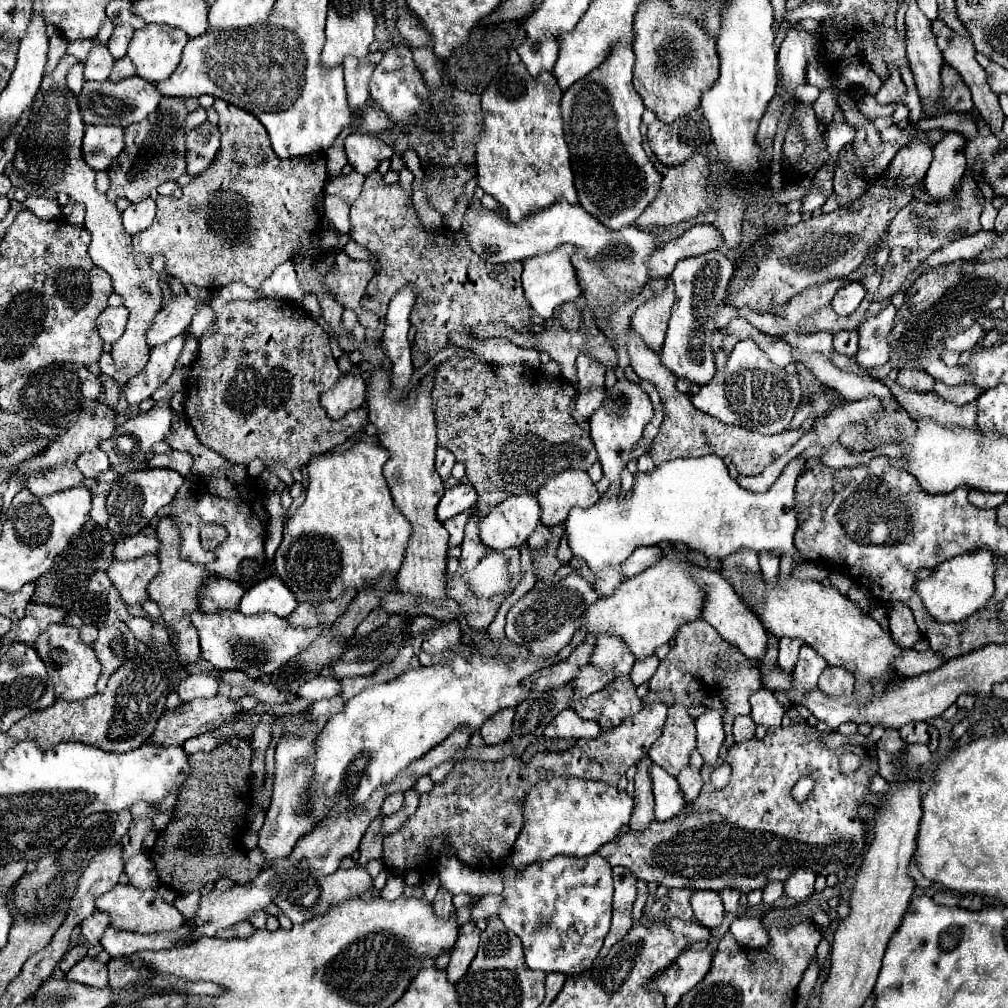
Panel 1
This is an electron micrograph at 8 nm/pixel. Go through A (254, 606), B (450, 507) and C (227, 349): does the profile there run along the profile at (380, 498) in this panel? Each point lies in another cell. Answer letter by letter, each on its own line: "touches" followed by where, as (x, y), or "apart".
A: touches (288, 588)
B: apart
C: touches (316, 456)

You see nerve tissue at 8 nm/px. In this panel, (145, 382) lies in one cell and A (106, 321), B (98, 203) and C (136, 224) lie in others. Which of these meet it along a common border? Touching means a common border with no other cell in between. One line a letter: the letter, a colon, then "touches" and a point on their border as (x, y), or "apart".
A: apart
B: touches (144, 365)
C: apart

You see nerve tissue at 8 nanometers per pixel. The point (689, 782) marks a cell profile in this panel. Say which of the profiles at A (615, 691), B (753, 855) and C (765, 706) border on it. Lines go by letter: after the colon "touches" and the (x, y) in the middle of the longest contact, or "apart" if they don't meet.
A: apart
B: touches (701, 787)
C: apart

